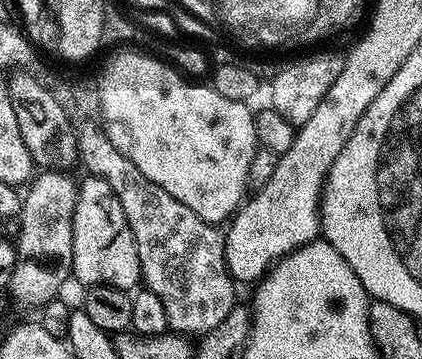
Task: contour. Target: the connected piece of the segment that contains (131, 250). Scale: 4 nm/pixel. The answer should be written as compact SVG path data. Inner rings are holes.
M87 175L79 183L77 205L73 209L73 275L88 287L116 287L130 292L141 283L137 241L117 193L109 189L109 181Z

